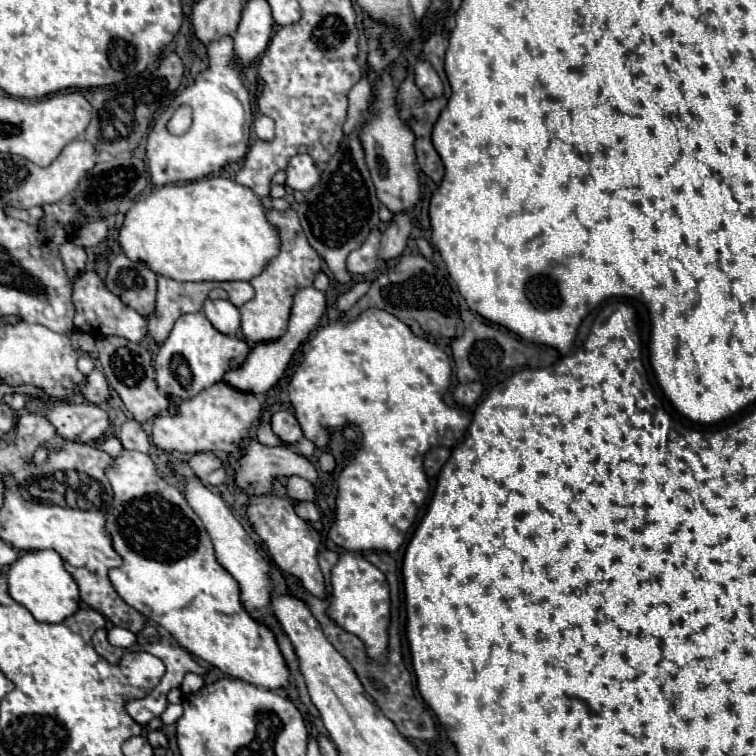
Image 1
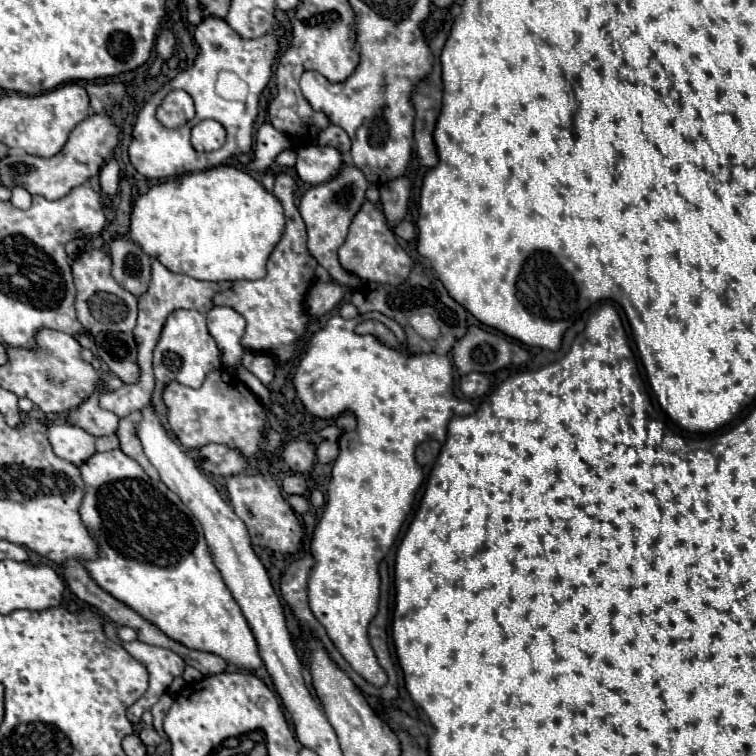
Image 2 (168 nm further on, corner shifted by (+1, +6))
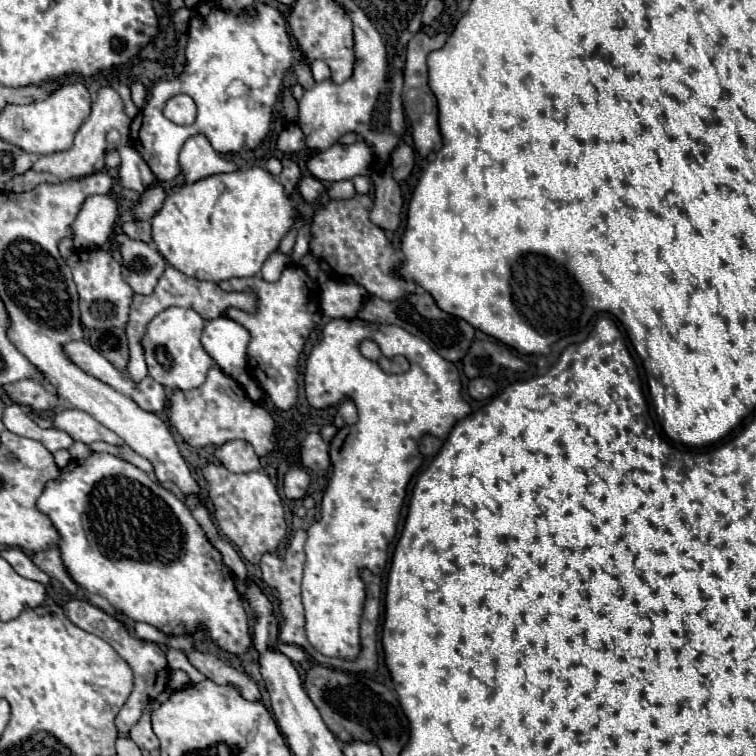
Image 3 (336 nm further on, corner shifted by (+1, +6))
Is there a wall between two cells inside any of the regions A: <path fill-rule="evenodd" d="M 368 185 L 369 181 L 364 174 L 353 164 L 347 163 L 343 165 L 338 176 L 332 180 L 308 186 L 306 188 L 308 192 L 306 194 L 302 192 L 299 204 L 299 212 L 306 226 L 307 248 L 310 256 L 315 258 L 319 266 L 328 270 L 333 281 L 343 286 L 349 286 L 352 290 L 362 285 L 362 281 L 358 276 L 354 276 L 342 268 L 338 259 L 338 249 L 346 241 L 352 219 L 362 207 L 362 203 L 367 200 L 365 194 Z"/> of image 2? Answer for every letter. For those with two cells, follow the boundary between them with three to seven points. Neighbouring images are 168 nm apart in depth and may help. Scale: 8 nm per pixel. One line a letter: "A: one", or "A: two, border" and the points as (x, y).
A: one

